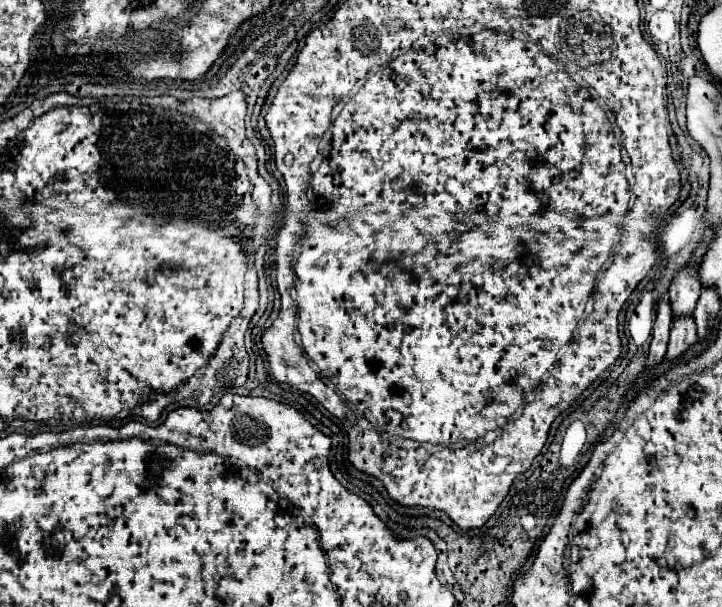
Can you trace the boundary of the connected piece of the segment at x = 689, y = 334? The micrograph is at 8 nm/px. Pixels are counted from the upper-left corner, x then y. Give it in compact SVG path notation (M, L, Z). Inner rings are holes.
M682 316L682 318L674 318L672 322L672 330L670 330L670 344L668 344L668 352L666 358L674 360L678 358L682 352L688 350L690 344L694 344L698 340L698 332L696 332L696 322L692 316Z

